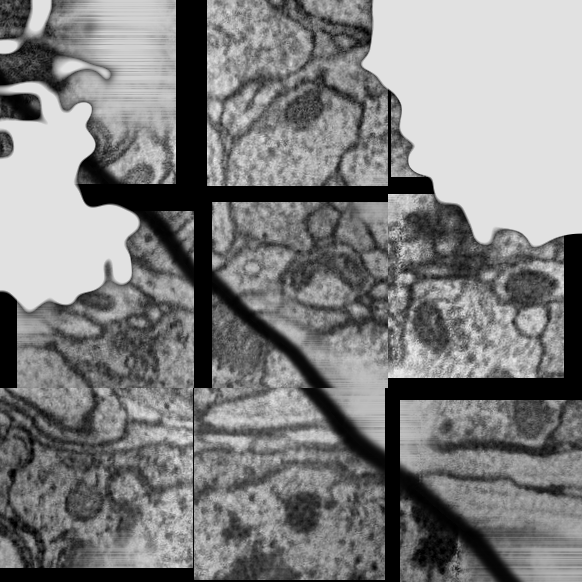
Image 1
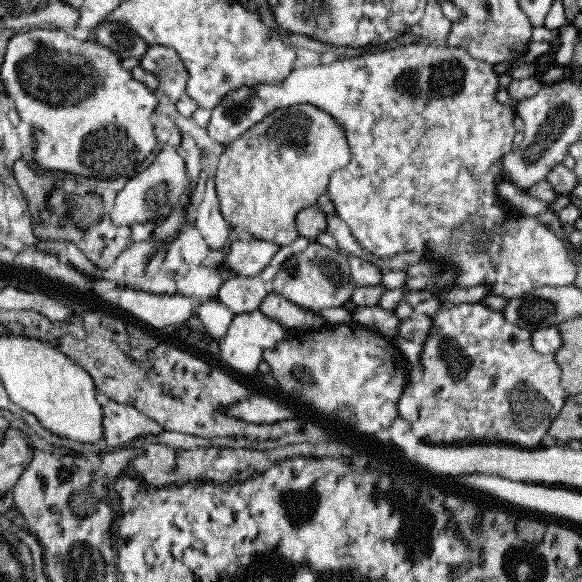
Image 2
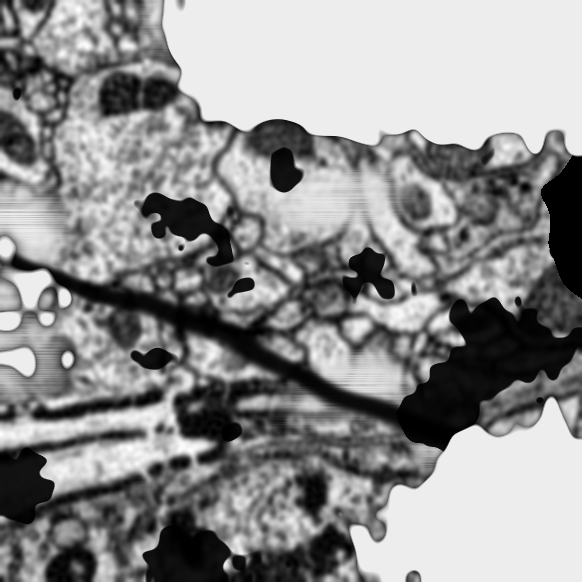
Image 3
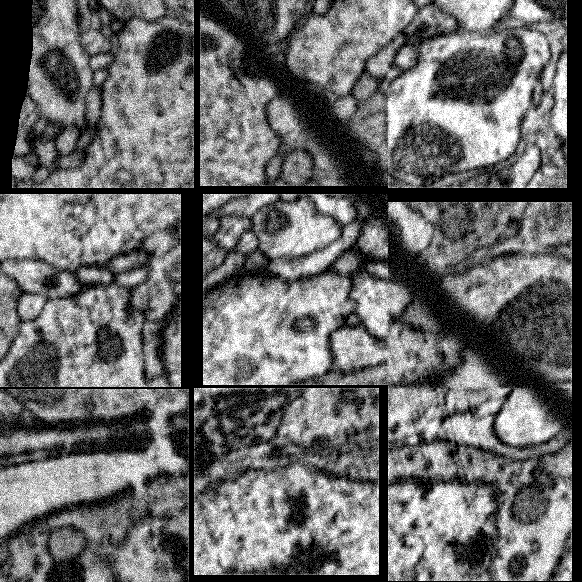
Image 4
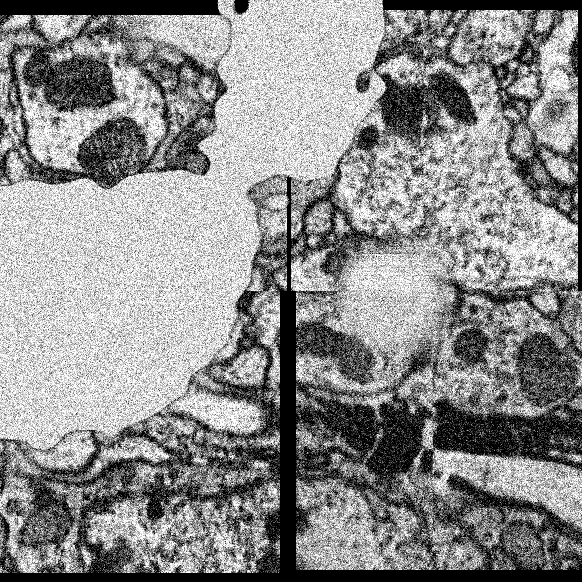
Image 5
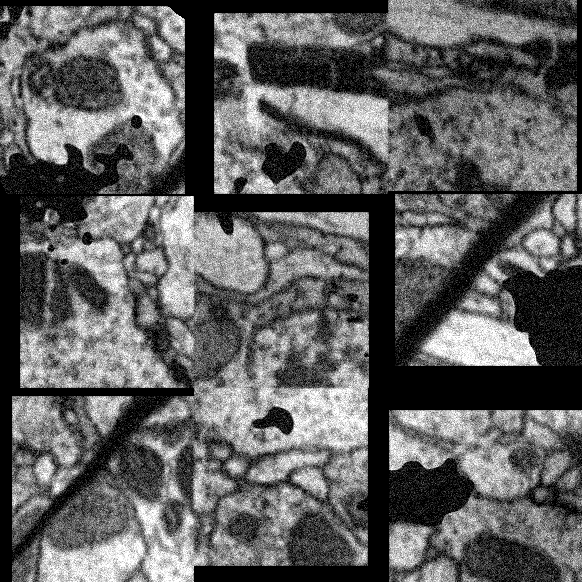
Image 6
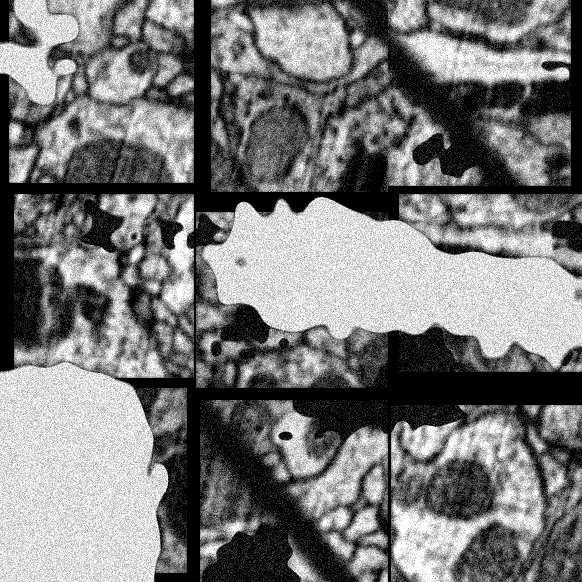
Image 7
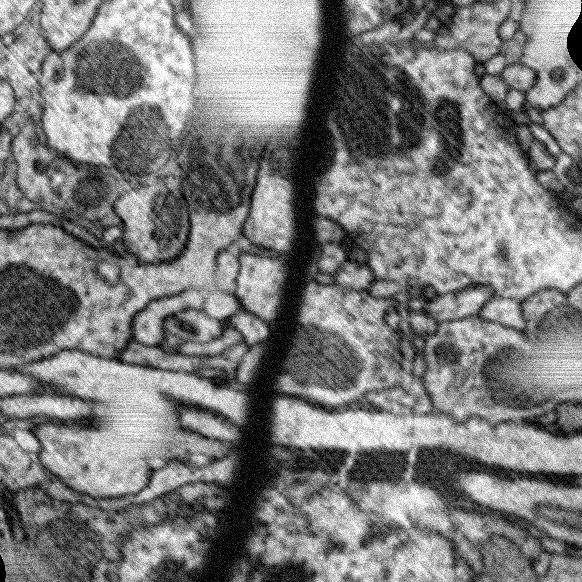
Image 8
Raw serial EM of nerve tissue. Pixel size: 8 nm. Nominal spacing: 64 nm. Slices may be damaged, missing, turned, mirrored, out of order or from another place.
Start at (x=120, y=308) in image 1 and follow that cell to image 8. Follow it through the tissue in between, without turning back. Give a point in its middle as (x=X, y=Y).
(x=195, y=326)

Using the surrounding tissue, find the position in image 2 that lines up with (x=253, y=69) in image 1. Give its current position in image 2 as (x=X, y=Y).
(x=241, y=85)

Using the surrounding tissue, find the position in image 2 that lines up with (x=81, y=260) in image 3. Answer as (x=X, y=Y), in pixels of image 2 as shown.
(x=480, y=261)

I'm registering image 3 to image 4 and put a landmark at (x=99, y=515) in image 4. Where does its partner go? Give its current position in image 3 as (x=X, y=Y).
(x=104, y=505)

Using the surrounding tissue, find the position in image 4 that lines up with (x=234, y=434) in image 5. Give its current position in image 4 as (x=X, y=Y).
(x=345, y=417)

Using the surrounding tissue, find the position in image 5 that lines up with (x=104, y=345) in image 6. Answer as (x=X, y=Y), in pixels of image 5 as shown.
(x=479, y=170)

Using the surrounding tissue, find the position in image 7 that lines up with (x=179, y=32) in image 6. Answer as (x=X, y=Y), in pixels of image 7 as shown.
(x=549, y=427)

